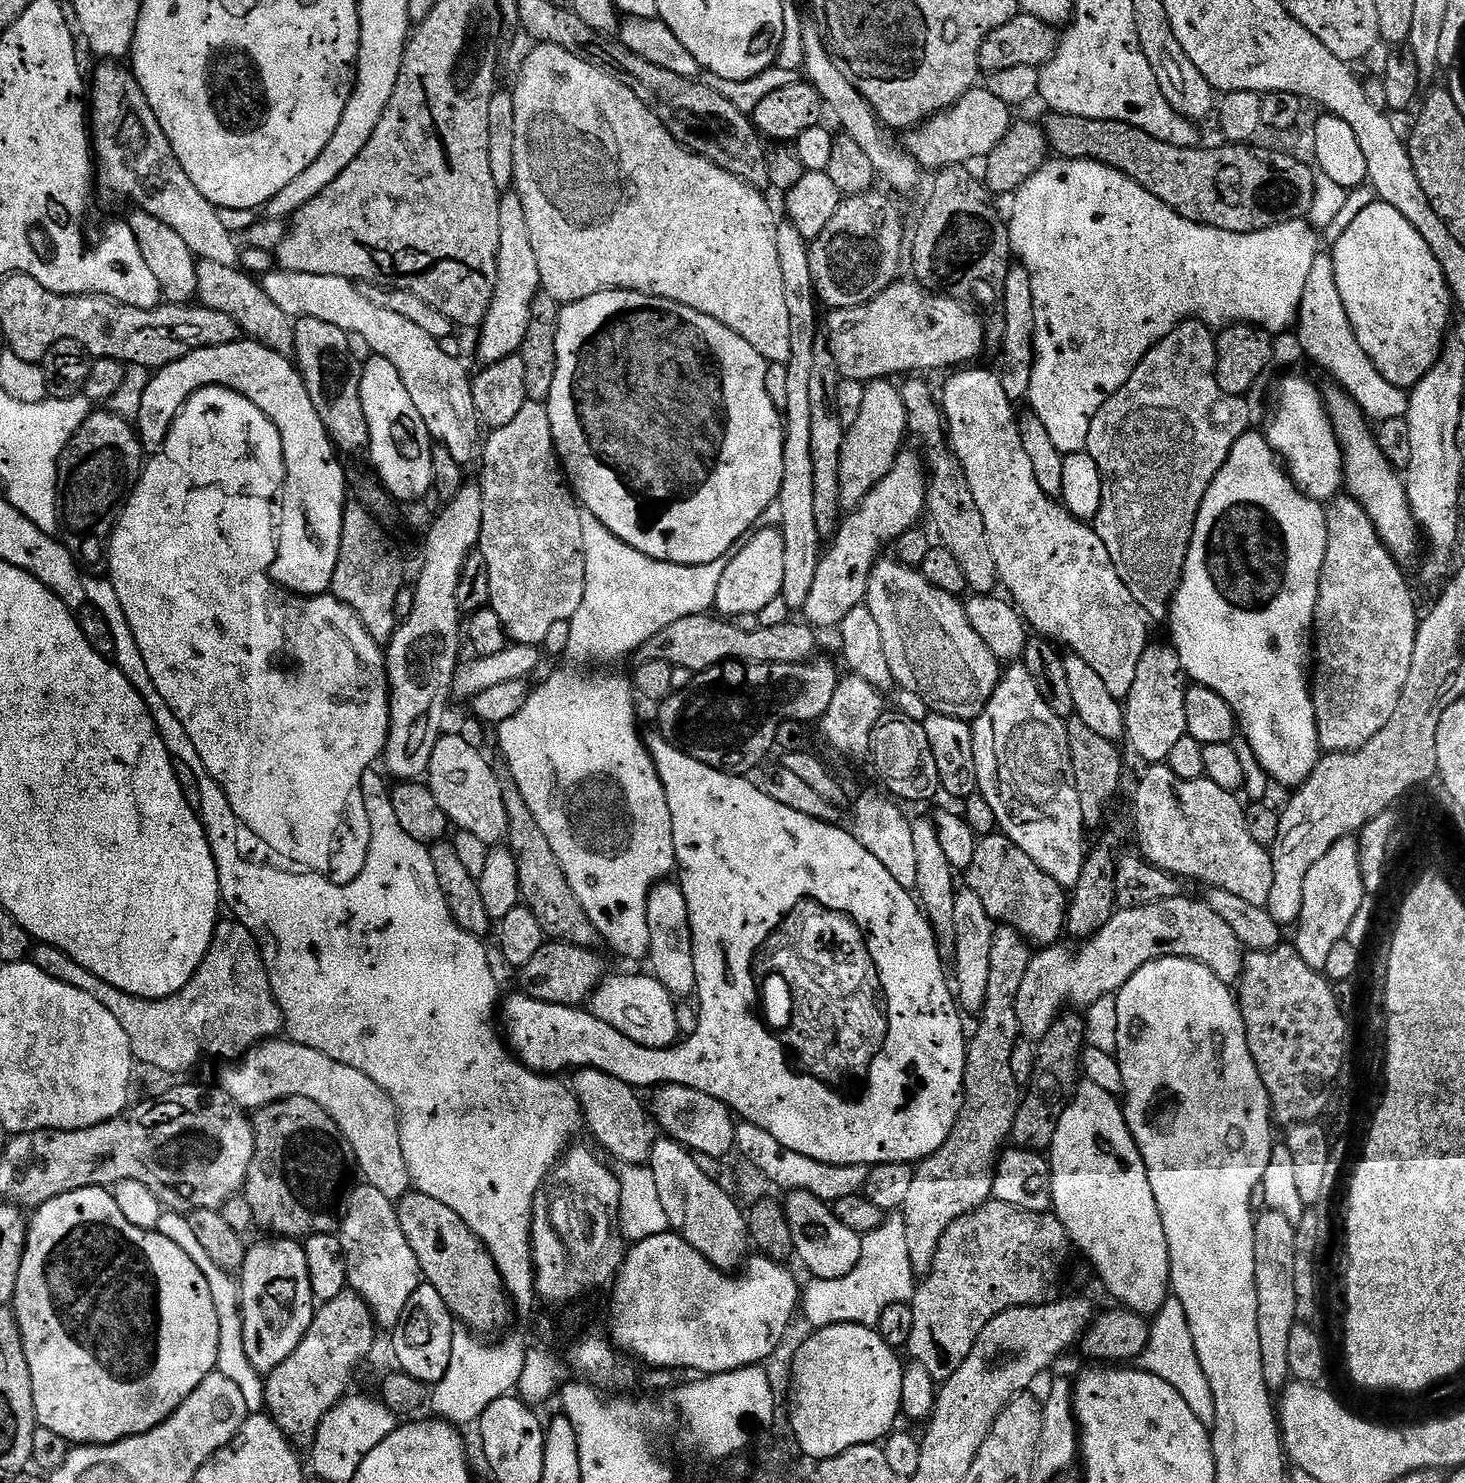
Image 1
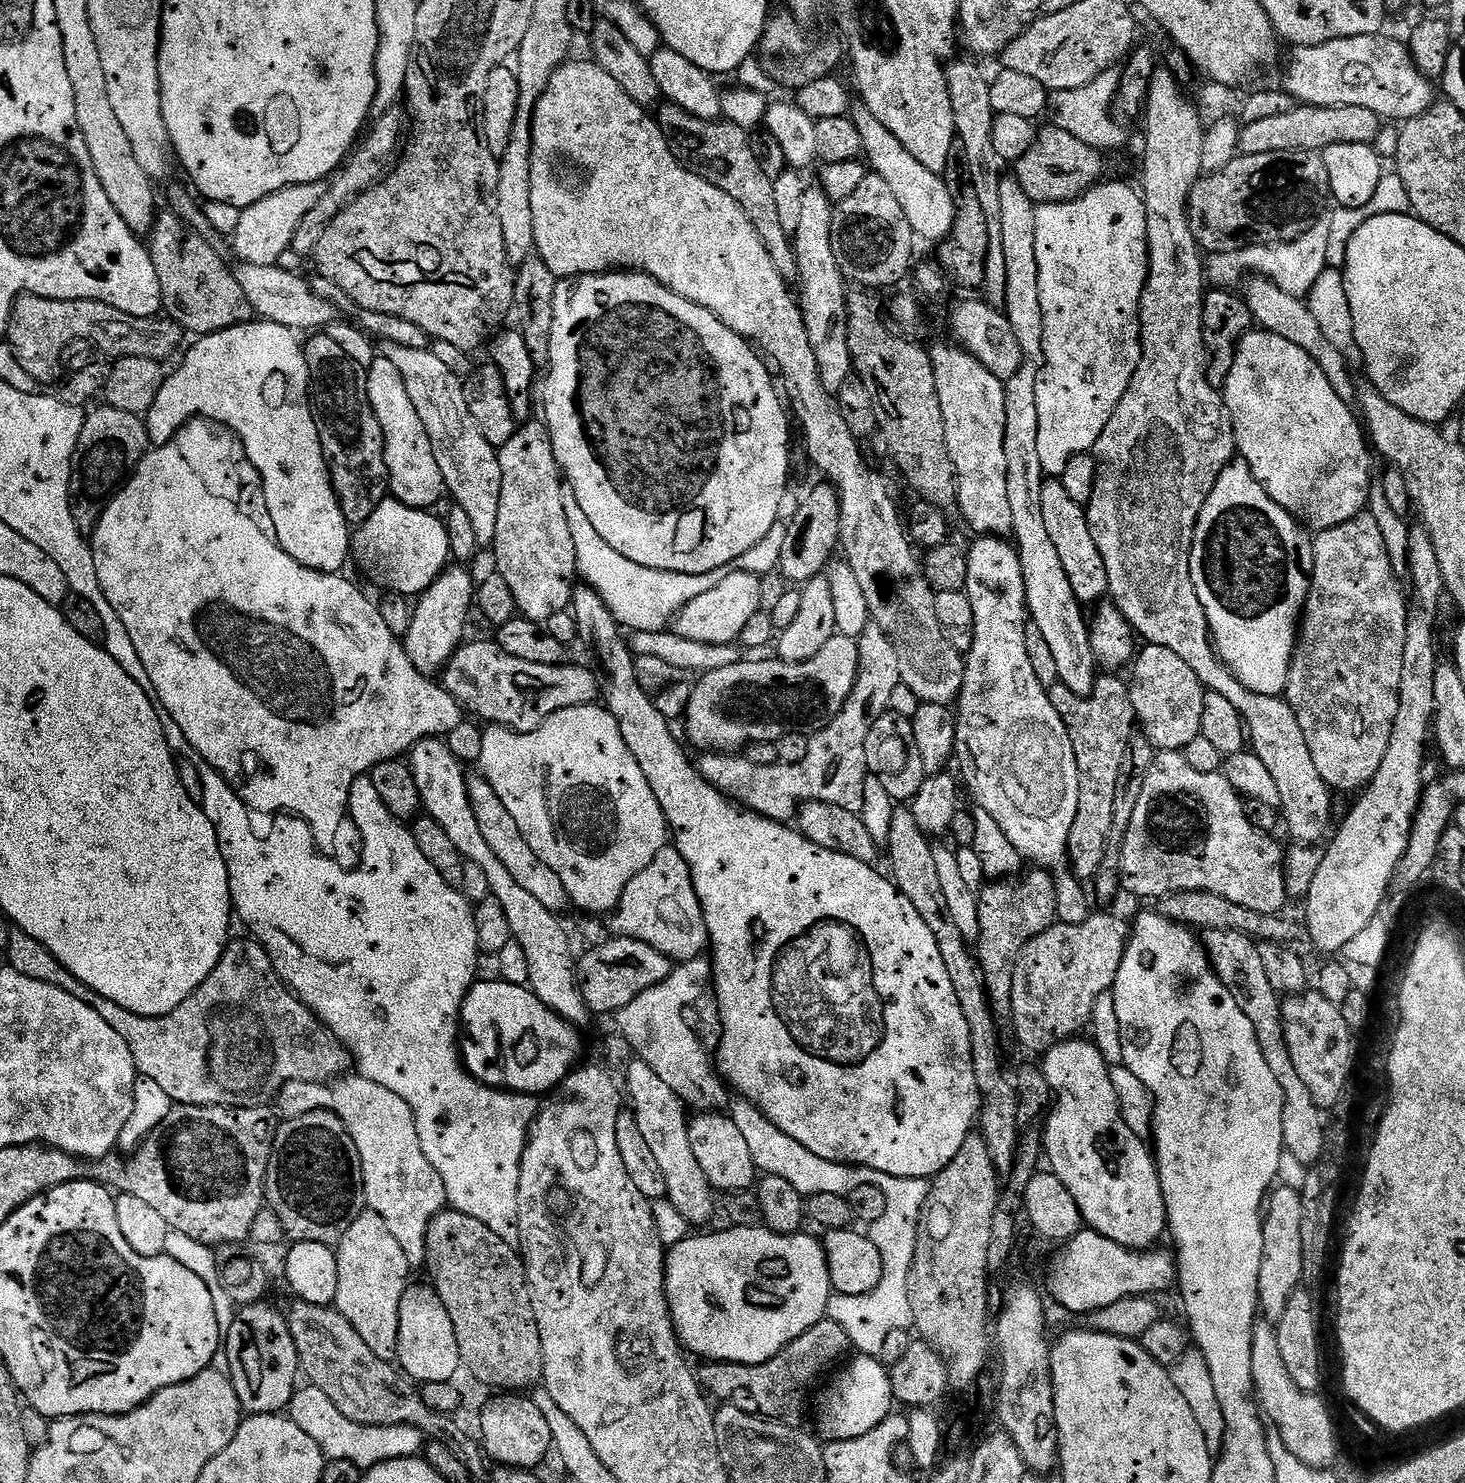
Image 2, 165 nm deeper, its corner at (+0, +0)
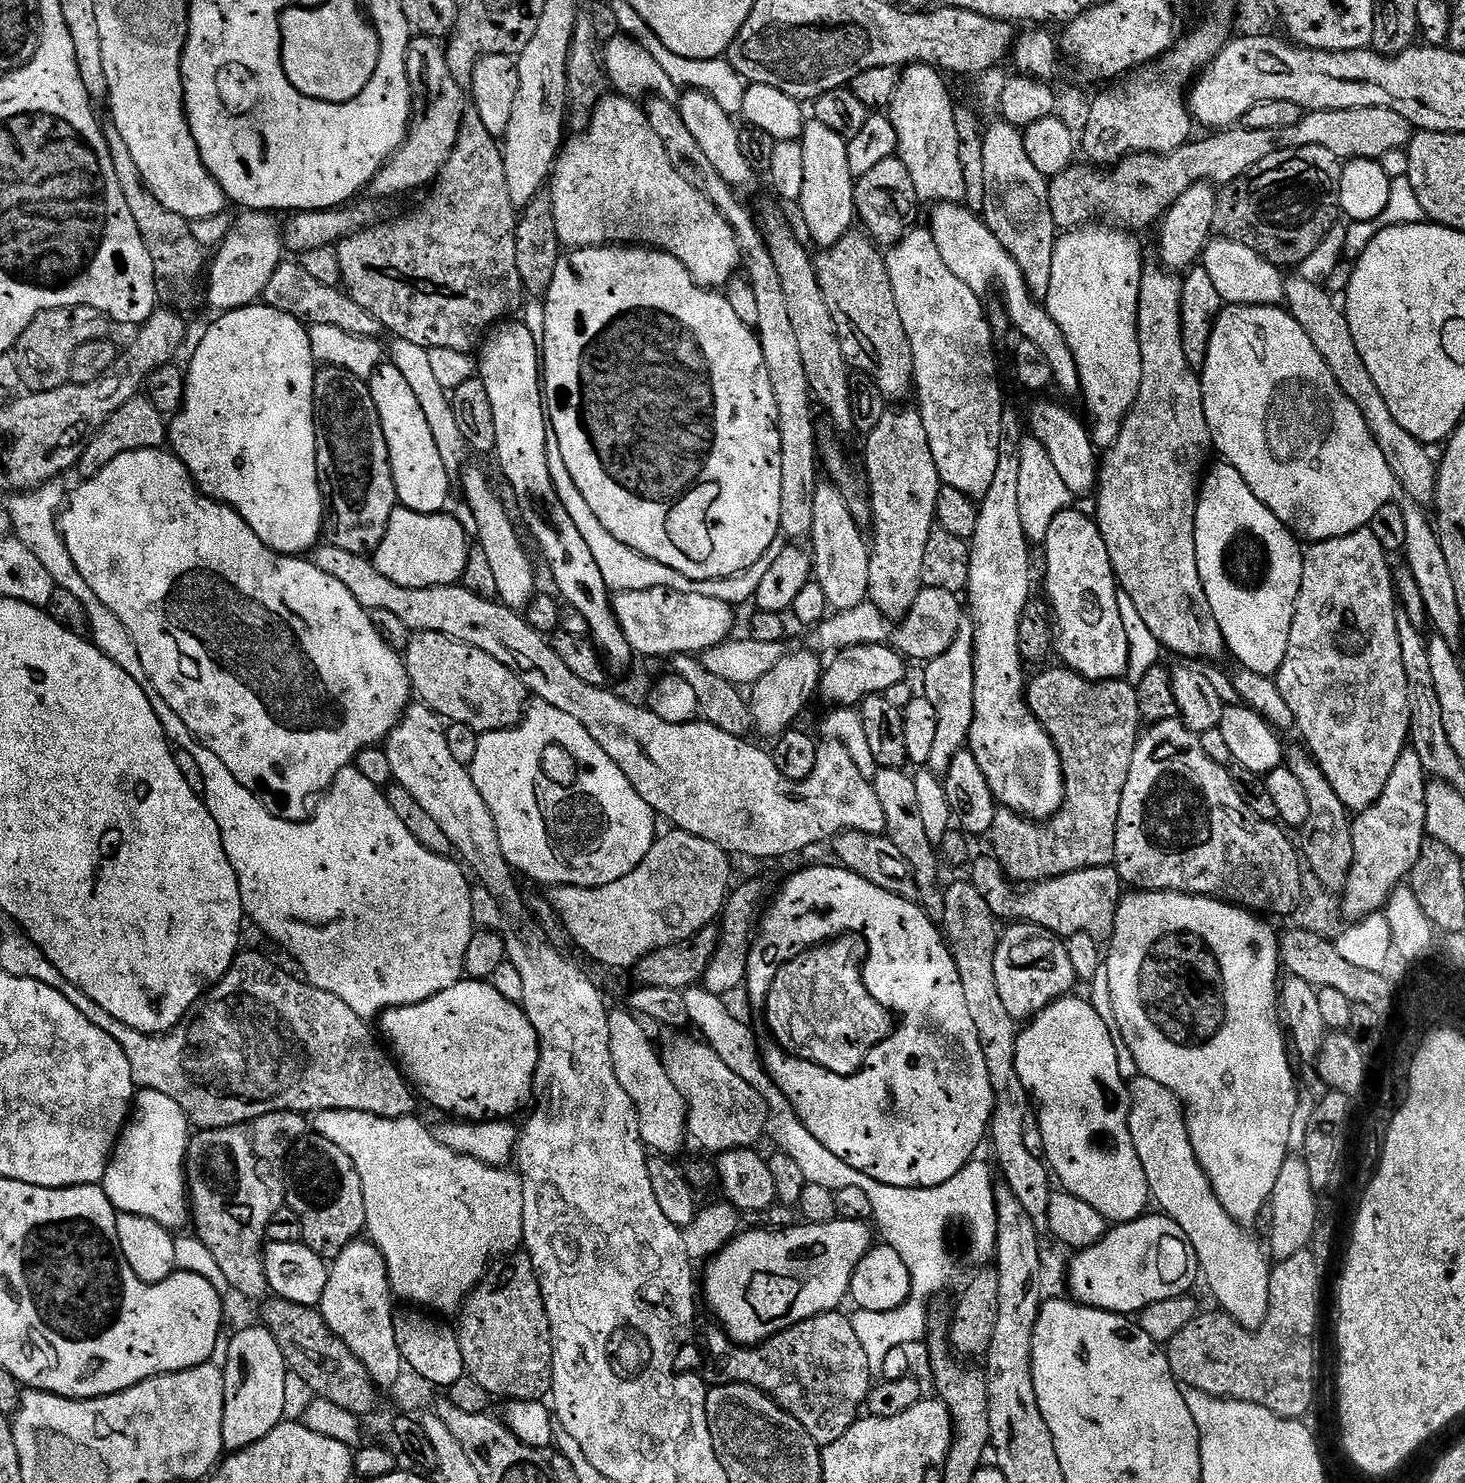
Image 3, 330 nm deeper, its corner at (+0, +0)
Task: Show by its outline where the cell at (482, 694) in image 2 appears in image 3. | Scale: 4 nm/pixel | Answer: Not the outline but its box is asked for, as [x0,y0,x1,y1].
[402,632,530,734]

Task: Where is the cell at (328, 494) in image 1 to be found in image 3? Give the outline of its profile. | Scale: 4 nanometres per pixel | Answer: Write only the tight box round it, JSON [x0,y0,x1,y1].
[167,302,326,556]

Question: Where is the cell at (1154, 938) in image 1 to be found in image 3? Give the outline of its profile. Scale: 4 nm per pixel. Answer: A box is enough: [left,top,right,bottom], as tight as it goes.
[994,922,1078,1022]

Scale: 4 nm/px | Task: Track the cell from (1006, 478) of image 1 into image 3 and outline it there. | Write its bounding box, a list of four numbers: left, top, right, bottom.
[884,227,1006,501]

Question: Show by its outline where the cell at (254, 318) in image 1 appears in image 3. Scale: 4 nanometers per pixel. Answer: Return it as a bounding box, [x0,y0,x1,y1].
[103,122,206,304]

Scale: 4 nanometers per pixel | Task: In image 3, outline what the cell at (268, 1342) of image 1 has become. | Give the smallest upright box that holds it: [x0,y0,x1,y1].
[222,1326,289,1453]

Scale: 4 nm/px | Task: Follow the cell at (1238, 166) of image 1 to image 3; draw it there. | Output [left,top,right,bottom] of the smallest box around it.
[1212,146,1344,270]

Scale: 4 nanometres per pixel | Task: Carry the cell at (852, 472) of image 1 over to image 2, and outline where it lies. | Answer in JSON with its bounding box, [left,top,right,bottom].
[778,482,840,586]

